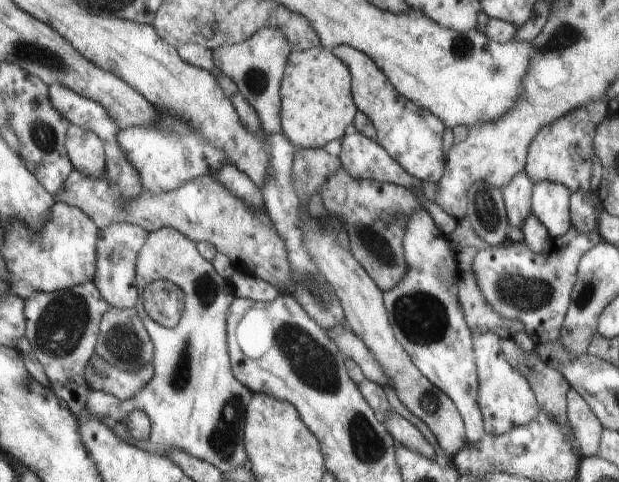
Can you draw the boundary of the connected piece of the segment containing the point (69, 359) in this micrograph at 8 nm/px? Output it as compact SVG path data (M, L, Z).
M94 281L64 291L36 293L34 299L28 299L26 337L32 345L32 353L44 365L44 373L50 381L50 387L60 395L60 399L68 403L68 409L76 415L82 415L94 393L86 369L98 353L102 337L102 317L112 307L114 305L102 295Z

